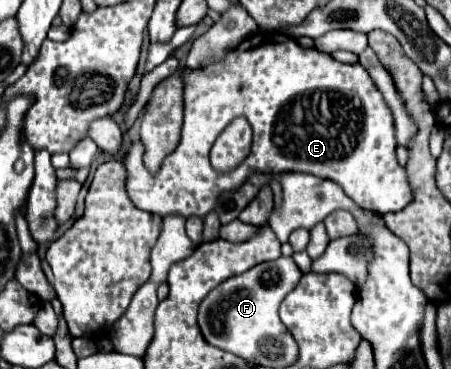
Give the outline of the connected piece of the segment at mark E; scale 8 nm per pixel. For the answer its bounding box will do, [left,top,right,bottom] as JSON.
[125,31,411,217]

